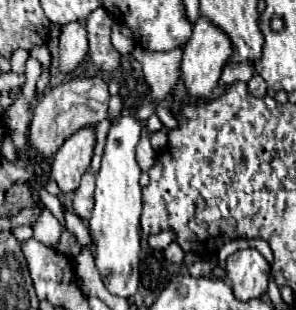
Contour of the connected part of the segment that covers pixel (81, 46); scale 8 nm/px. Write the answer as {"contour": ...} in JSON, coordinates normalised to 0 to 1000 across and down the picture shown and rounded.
{"contour":[[[253,65],[247,77],[220,77],[220,90],[206,90],[199,155],[206,155],[199,206],[213,232],[240,232],[253,213],[267,213],[301,161],[287,71]]]}

